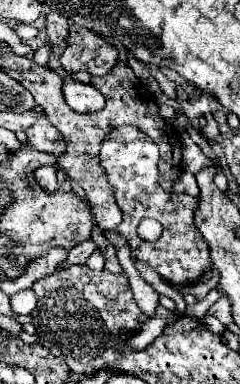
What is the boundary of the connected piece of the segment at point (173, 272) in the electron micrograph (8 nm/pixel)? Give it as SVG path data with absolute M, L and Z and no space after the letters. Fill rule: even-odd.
M119 126L103 140L101 146L101 168L107 174L115 202L123 212L123 222L113 230L127 240L131 256L149 264L165 282L173 286L195 284L211 264L211 250L205 244L201 232L195 228L195 210L199 206L195 196L165 192L159 186L159 148L135 126ZM143 218L155 218L163 224L163 234L157 242L145 242L137 234L137 226Z

